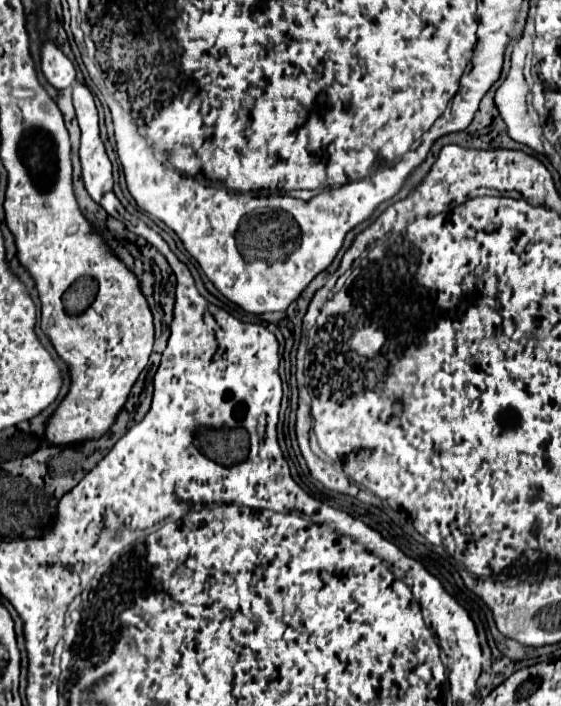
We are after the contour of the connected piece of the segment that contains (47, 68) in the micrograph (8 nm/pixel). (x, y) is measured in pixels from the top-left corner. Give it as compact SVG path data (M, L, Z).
M49 38L41 42L41 72L45 80L57 90L71 86L75 80L75 68L71 60Z

